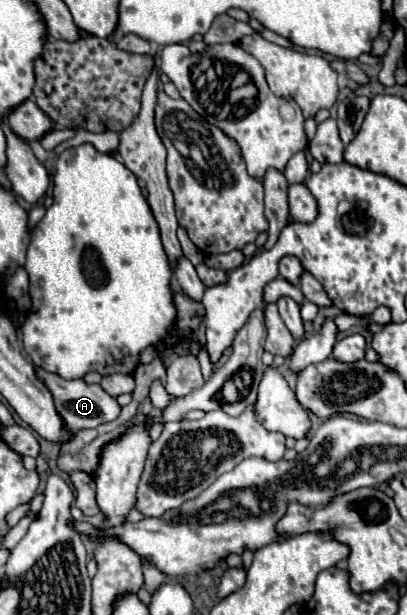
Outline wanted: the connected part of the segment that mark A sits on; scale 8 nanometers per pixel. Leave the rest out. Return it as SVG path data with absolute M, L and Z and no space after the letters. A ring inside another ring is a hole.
M35 368L35 376L45 384L45 388L51 392L55 408L59 412L59 416L65 422L65 430L75 432L79 428L95 428L99 424L111 422L119 416L121 406L117 404L115 398L111 398L99 384L87 384L83 378L75 378L75 380L65 380L59 374L47 372L43 368Z

